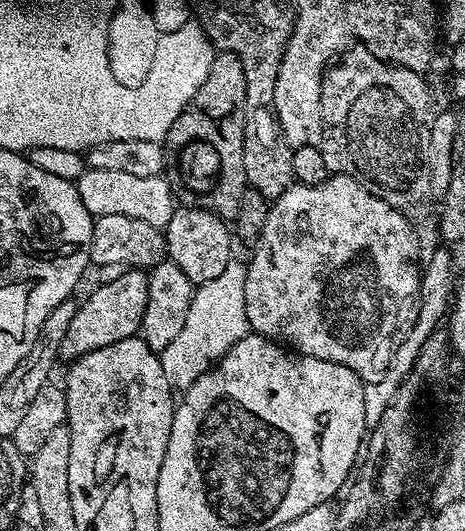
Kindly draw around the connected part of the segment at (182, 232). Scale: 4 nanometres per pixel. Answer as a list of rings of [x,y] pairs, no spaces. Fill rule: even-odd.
[[[189,205],[175,206],[172,217],[164,229],[164,234],[169,262],[180,265],[184,277],[188,277],[188,281],[192,281],[196,285],[211,283],[223,269],[231,266],[231,228],[228,226],[227,220],[221,219],[218,215],[213,215],[211,211]]]

